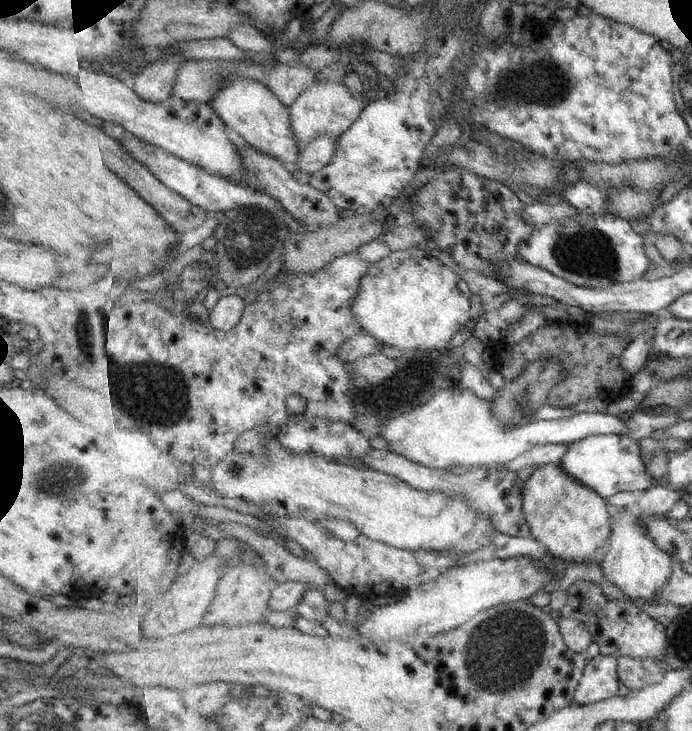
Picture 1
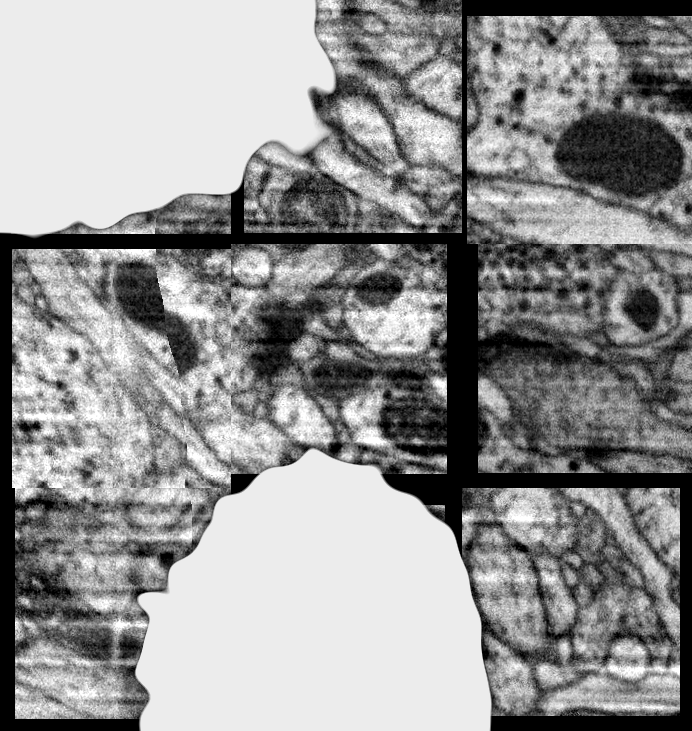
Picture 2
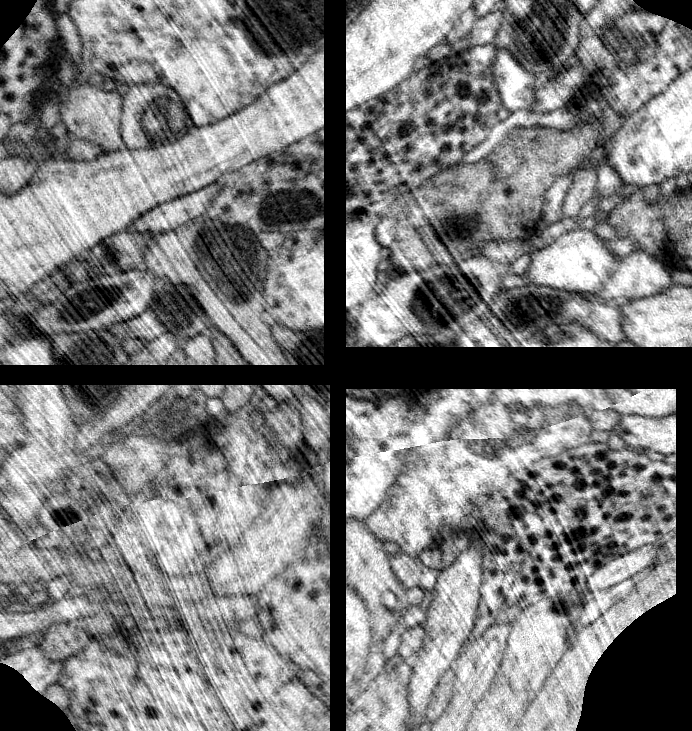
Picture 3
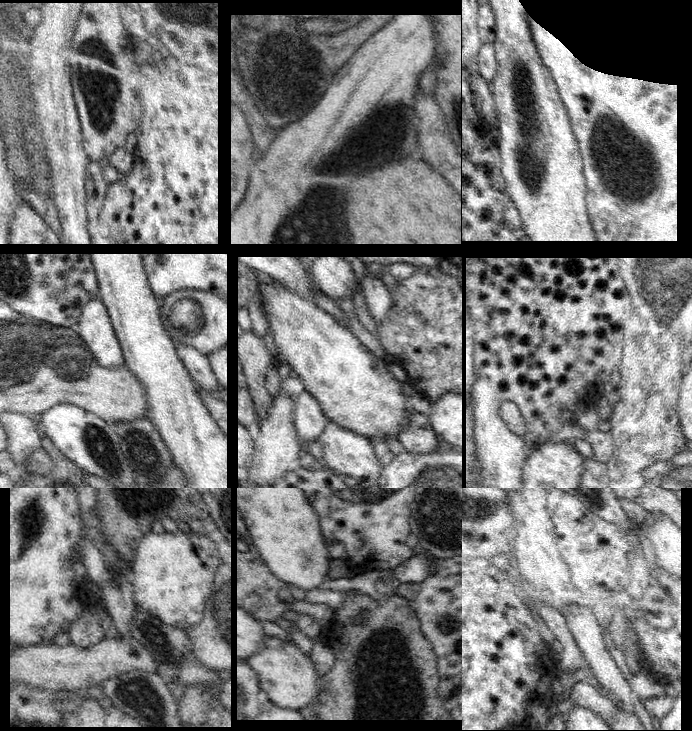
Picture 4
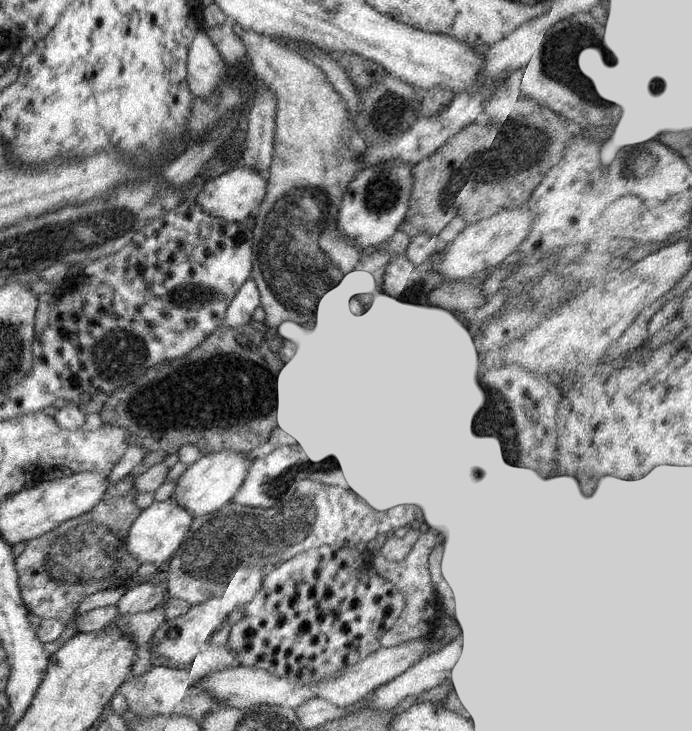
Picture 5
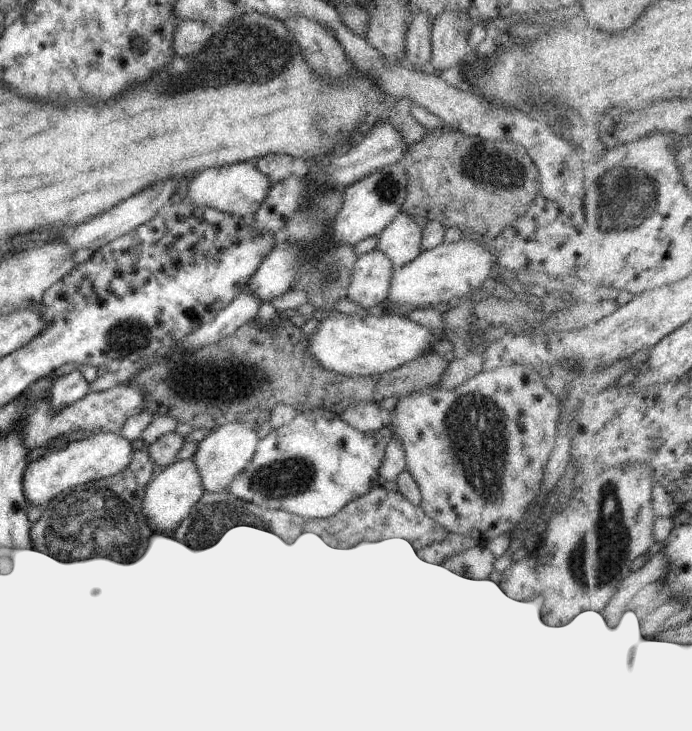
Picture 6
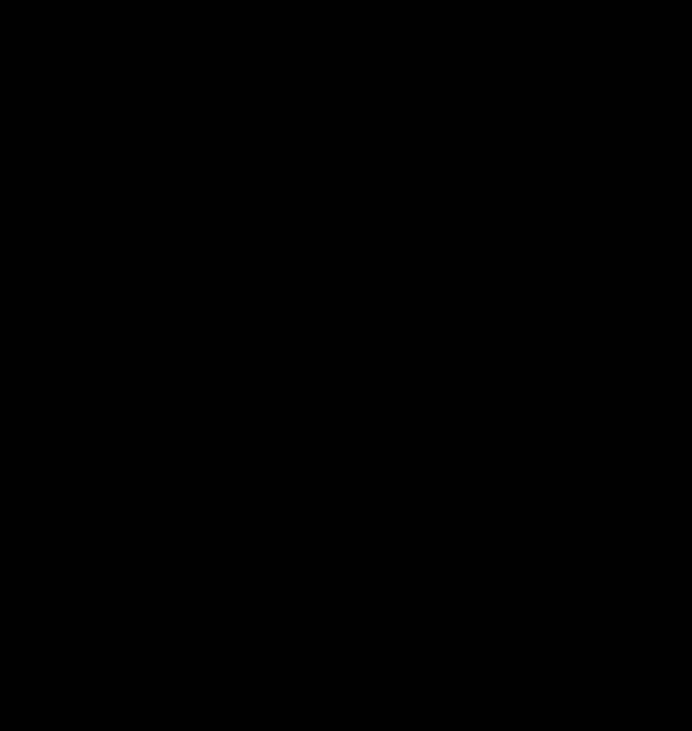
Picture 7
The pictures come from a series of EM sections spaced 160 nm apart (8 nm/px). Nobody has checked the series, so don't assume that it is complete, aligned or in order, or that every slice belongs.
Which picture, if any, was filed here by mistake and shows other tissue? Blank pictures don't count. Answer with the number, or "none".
none

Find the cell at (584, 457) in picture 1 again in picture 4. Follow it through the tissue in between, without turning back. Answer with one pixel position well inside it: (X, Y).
(286, 672)

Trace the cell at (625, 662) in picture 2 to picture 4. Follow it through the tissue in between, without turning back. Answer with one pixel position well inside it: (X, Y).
(333, 275)

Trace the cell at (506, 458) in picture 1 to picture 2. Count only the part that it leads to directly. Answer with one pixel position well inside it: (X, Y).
(405, 419)

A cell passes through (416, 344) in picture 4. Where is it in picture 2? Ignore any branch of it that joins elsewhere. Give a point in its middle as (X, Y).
(618, 609)

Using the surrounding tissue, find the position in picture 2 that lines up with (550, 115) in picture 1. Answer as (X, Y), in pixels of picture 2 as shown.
(626, 191)

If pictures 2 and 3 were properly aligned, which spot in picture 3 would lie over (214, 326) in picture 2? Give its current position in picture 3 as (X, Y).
(224, 463)

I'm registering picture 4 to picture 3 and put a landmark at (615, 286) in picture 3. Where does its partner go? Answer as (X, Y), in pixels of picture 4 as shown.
(449, 425)

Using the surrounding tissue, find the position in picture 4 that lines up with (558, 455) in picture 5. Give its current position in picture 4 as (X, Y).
(197, 75)

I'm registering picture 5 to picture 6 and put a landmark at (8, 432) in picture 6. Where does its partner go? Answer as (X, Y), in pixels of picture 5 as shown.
(5, 463)

